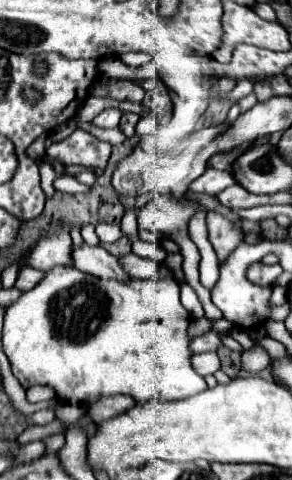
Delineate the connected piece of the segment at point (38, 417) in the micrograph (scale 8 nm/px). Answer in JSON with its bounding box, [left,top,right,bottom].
[30,408,54,424]

